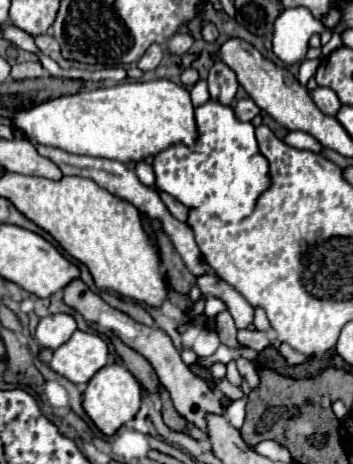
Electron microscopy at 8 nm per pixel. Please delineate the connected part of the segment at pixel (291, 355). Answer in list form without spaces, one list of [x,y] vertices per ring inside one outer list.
[[[282,344],[280,354],[288,360],[288,364],[302,364],[302,362],[306,362],[306,360],[308,360],[308,356],[298,354],[296,350],[292,350],[292,348],[290,348],[290,346],[286,346],[286,344]]]

